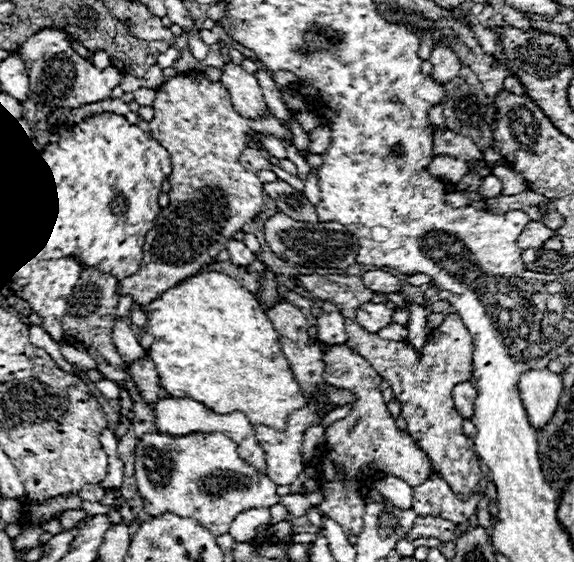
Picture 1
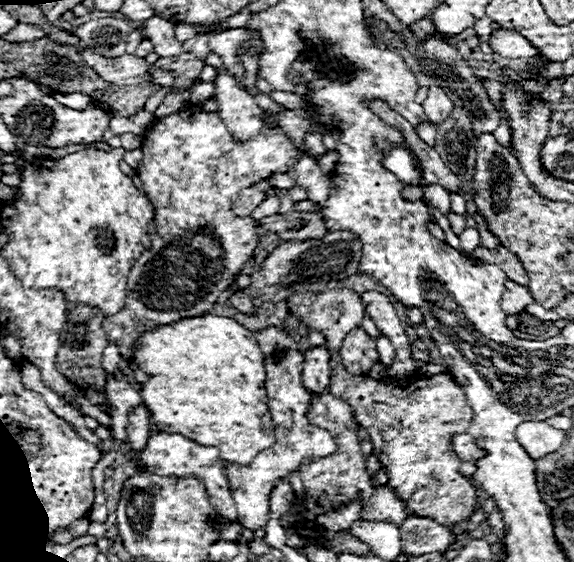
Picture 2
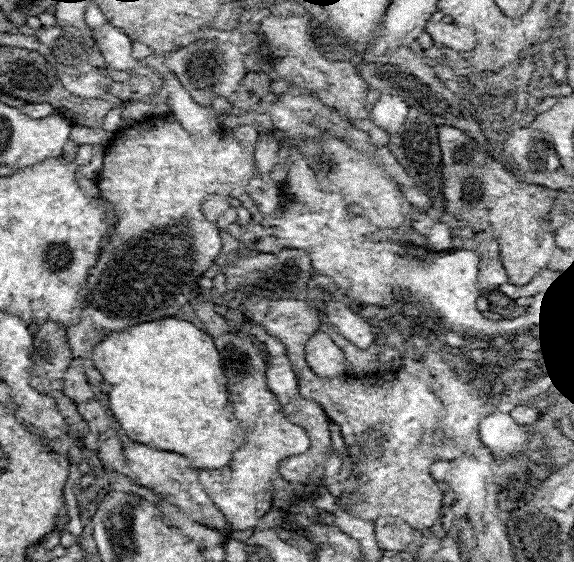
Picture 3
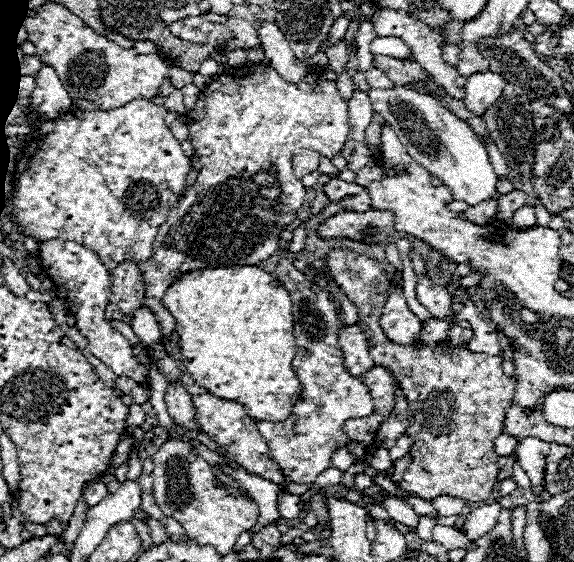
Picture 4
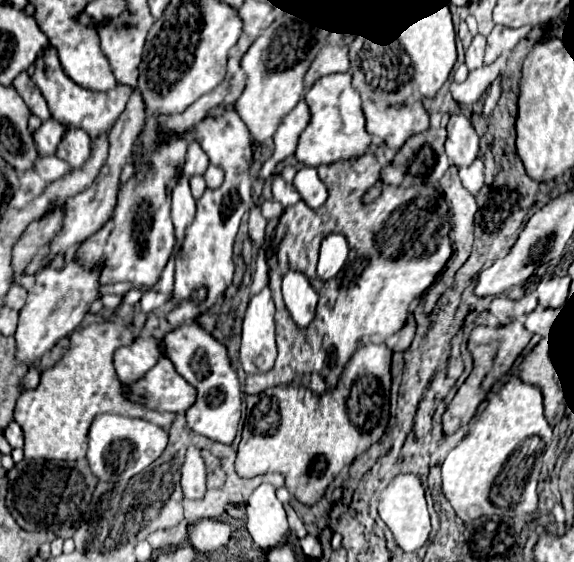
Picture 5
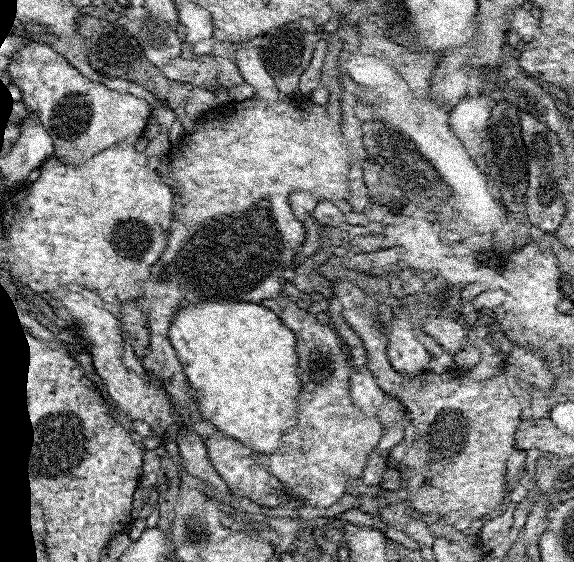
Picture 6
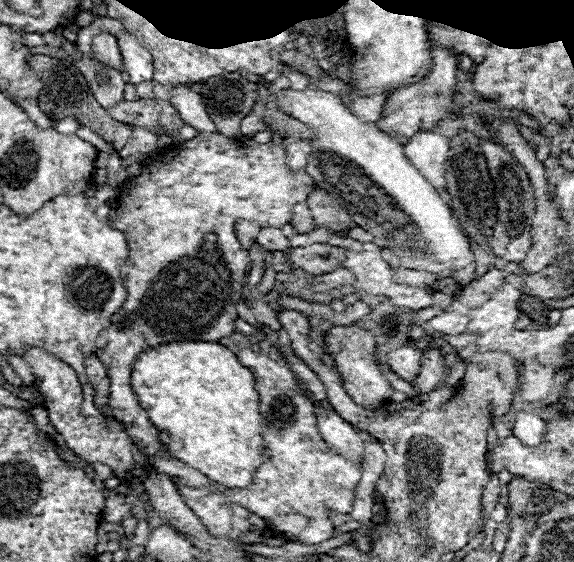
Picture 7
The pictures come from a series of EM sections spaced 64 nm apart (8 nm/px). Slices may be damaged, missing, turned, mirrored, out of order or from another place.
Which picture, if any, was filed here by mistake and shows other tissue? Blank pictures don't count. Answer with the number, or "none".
5

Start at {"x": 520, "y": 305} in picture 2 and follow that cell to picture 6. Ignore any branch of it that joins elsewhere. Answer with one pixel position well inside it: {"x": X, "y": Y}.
{"x": 573, "y": 262}

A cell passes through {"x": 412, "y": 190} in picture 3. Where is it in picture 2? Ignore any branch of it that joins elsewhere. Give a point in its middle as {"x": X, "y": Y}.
{"x": 458, "y": 205}

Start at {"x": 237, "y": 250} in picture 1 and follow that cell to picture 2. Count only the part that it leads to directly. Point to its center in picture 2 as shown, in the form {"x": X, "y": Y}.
{"x": 244, "y": 302}

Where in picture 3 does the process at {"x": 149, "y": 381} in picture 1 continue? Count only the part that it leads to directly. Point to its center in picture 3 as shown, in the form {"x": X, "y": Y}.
{"x": 110, "y": 452}

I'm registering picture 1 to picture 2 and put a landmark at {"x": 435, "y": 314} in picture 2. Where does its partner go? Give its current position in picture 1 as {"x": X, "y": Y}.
{"x": 447, "y": 270}

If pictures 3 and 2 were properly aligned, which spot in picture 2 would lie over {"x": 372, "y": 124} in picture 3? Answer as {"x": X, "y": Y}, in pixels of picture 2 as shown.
{"x": 420, "y": 117}

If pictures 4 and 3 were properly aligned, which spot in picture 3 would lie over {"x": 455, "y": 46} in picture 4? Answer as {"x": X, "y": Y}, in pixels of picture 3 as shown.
{"x": 355, "y": 78}

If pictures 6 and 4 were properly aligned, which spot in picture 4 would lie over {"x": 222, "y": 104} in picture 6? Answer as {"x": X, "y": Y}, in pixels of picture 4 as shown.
{"x": 237, "y": 67}

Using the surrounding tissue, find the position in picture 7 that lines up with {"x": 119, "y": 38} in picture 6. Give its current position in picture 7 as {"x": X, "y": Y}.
{"x": 68, "y": 76}

